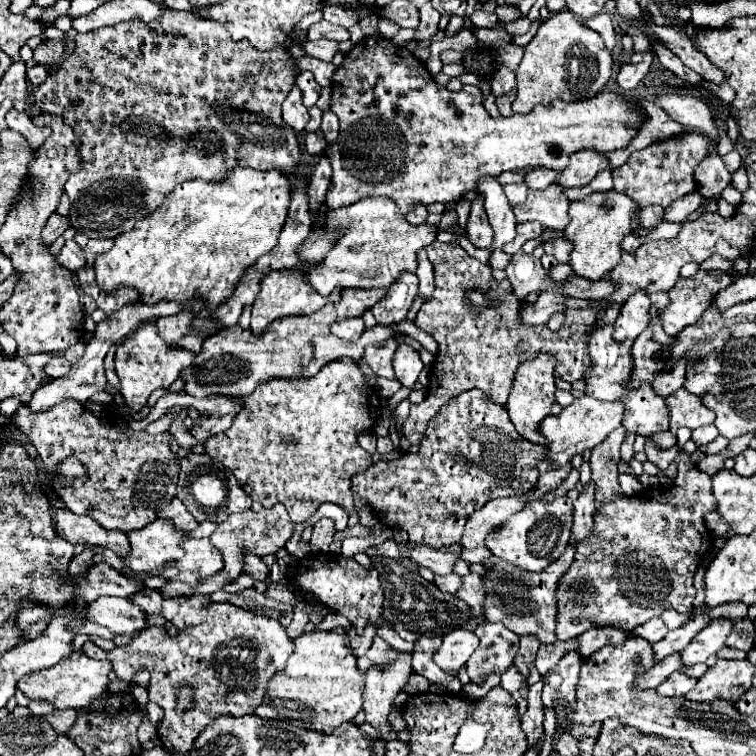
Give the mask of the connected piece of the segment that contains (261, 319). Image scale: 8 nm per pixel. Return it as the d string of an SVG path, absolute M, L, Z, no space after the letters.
M295 267L271 271L269 275L263 277L261 291L255 297L253 311L251 311L251 331L261 335L271 321L275 321L279 317L287 317L287 315L311 315L311 313L319 311L325 303L329 303L329 299L315 293L315 289L311 289L311 285L307 285L307 281L303 281L303 277L299 277L299 273L295 273Z

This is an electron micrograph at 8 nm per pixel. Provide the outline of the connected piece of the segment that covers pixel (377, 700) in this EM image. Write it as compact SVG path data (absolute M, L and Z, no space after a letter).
M403 653L391 663L371 665L367 669L363 711L367 713L367 723L371 723L377 731L385 735L391 733L391 727L387 725L387 715L391 711L393 699L399 695L411 673L411 653Z

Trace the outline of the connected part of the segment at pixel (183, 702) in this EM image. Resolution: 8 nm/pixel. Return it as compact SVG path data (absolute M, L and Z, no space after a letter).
M179 685L177 701L179 701L179 705L177 705L179 711L185 711L187 707L193 705L193 689L191 689L191 685Z

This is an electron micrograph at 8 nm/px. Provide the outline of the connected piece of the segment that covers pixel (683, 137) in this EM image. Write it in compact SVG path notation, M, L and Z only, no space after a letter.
M680 133L655 142L645 149L633 152L625 165L613 169L613 189L627 193L641 207L661 205L665 209L675 199L695 191L695 167L709 149L709 139L696 133Z

